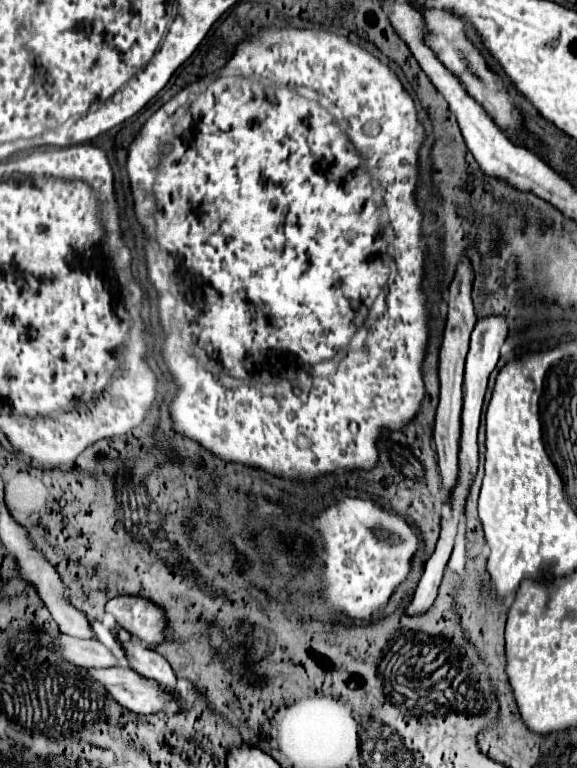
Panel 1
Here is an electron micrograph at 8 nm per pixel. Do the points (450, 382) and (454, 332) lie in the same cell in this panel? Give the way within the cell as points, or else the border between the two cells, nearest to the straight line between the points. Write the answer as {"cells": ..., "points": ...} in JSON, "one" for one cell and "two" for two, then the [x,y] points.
{"cells":"one","points":[[453,357]]}

